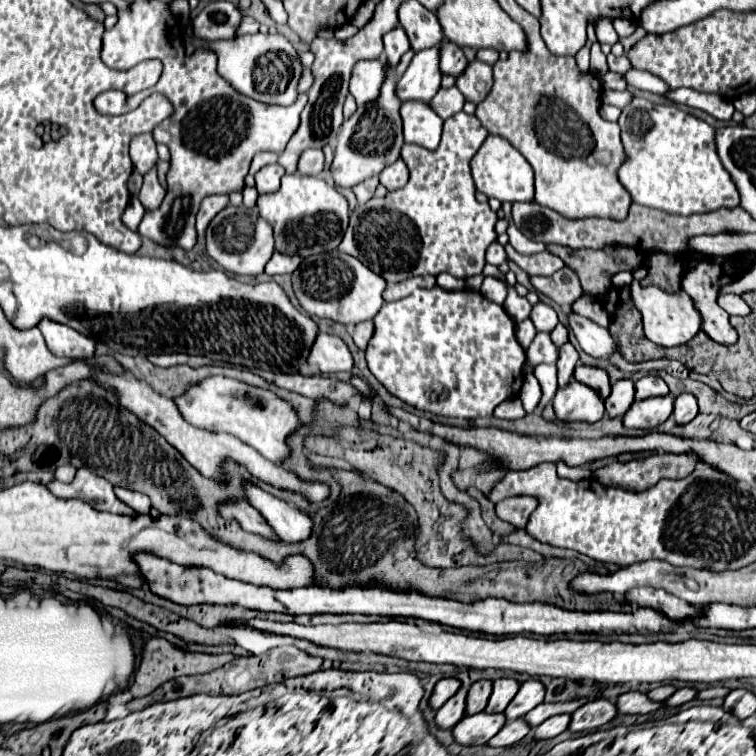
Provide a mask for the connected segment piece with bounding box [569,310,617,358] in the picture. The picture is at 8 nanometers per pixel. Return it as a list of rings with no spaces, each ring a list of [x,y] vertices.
[[[573,310],[569,312],[569,328],[573,330],[573,334],[575,334],[577,342],[581,344],[581,348],[587,354],[591,354],[591,356],[595,356],[595,358],[607,358],[609,354],[617,352],[615,340],[609,334],[609,330],[597,326],[595,322],[591,322],[585,316],[575,314]]]

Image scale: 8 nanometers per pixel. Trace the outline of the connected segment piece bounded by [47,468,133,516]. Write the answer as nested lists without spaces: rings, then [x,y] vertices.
[[[79,468],[73,482],[63,484],[59,480],[53,480],[51,484],[47,484],[49,490],[55,496],[61,498],[81,498],[87,500],[89,504],[93,504],[97,510],[103,512],[113,512],[113,514],[133,514],[133,508],[129,508],[125,502],[121,502],[115,492],[113,486],[109,484],[109,480],[93,474],[87,468]]]

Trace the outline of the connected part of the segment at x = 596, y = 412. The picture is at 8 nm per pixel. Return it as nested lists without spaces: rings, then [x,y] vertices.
[[[571,380],[565,388],[557,390],[553,408],[563,422],[597,422],[605,416],[601,396],[577,380]]]

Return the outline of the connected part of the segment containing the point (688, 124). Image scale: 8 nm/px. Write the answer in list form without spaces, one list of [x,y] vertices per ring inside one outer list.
[[[633,98],[633,102],[623,108],[619,126],[621,126],[621,140],[627,154],[625,164],[619,168],[619,180],[631,194],[633,202],[647,208],[657,208],[667,214],[679,214],[679,216],[705,214],[719,208],[739,206],[741,202],[739,190],[717,156],[715,130],[707,122],[679,110],[673,104],[653,104],[645,98]]]

